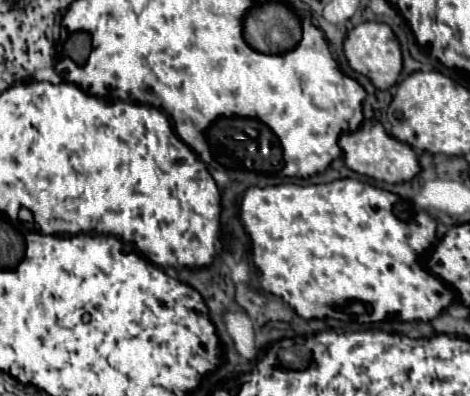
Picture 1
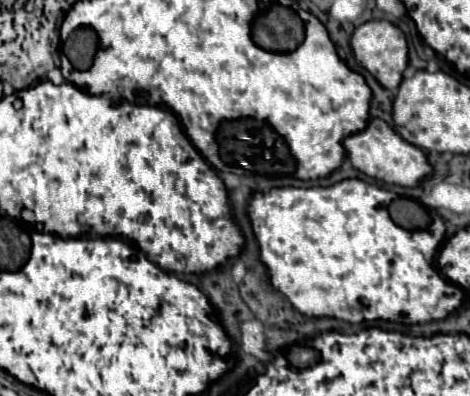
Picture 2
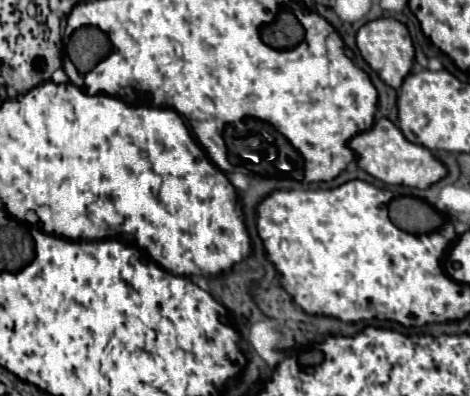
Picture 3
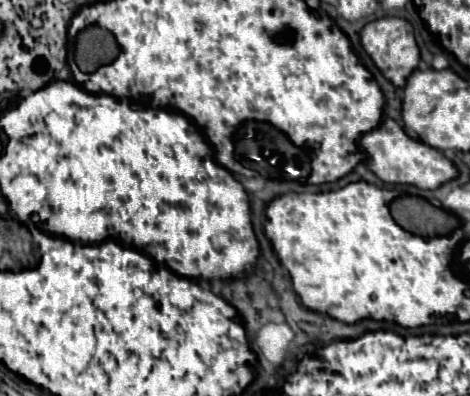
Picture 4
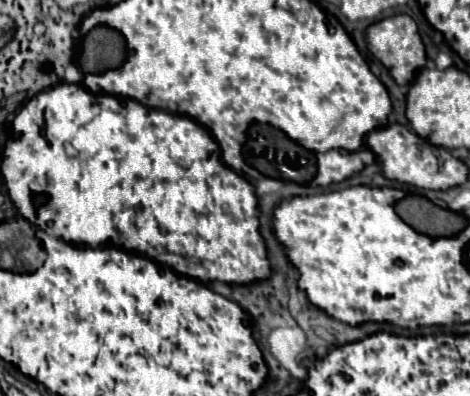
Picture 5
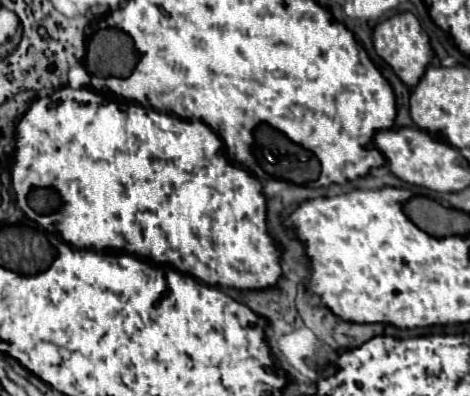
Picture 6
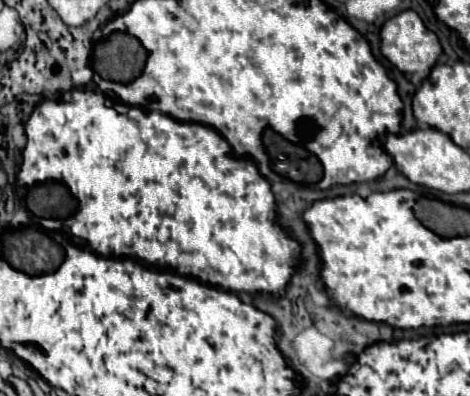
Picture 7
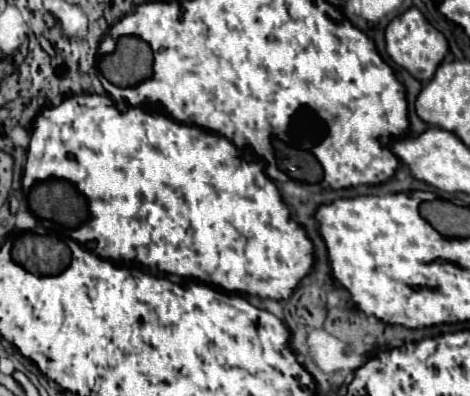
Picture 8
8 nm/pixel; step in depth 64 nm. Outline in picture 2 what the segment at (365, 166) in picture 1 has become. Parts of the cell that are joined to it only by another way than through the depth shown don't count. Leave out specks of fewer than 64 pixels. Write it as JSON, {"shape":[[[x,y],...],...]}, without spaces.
{"shape":[[[378,118],[370,120],[366,130],[344,138],[342,146],[346,148],[348,160],[352,162],[352,166],[356,170],[360,170],[366,176],[372,176],[376,180],[388,182],[388,184],[418,186],[420,180],[432,172],[430,164],[426,162],[426,154],[420,148],[402,140],[392,128],[388,128],[388,124],[384,120],[378,120]]]}

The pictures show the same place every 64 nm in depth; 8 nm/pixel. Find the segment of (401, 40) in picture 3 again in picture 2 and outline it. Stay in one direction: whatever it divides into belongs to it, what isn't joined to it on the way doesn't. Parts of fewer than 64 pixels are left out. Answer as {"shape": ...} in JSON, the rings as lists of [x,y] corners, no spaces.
{"shape":[[[388,20],[364,22],[354,30],[350,48],[356,58],[356,64],[366,68],[384,88],[388,88],[388,90],[398,88],[398,84],[402,80],[402,72],[408,66],[408,48],[406,48],[404,34],[396,26],[392,26]]]}

